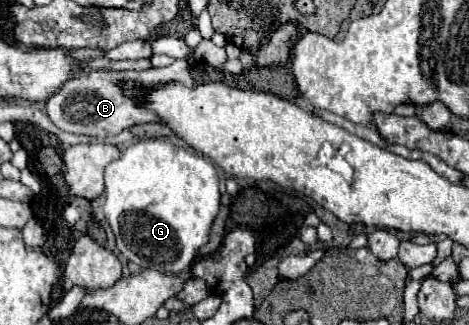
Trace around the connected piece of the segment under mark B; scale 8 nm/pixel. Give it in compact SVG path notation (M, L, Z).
M176 60L174 64L170 64L168 68L150 68L150 70L142 70L142 72L112 72L112 70L92 70L86 76L68 80L48 102L46 102L46 110L50 120L64 132L72 132L72 134L86 134L86 136L94 136L94 138L106 138L106 136L114 136L120 130L126 130L134 124L142 124L142 122L158 122L158 116L154 116L154 112L146 112L146 108L142 108L140 104L136 104L136 100L130 100L124 96L122 88L118 88L120 80L134 80L140 82L146 90L150 90L154 84L160 82L182 82L186 86L194 86L194 80L190 76L190 72L186 72L186 60Z

